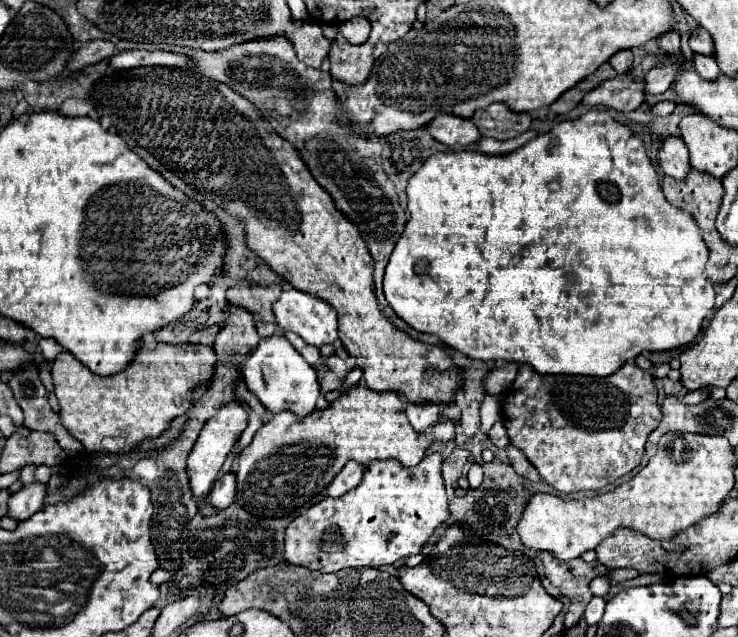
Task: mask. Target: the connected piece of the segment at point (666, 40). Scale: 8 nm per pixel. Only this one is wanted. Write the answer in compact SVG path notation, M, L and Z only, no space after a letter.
M671 29L671 31L667 31L665 35L657 37L657 41L659 41L659 45L663 47L663 53L667 53L667 55L675 55L675 53L679 53L679 43L681 43L681 39L679 39L679 31Z

